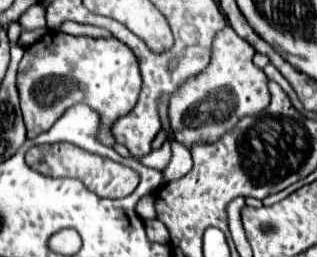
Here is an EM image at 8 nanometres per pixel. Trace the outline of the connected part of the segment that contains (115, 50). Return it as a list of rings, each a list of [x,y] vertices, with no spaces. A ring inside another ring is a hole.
[[[49,30],[41,40],[25,48],[25,56],[19,64],[17,88],[27,138],[47,132],[69,106],[83,102],[101,114],[99,138],[103,144],[111,144],[111,126],[121,116],[129,114],[137,104],[141,74],[135,54],[115,38],[69,36]]]

